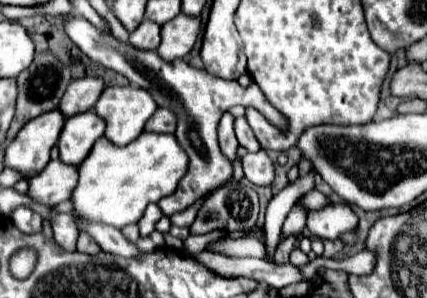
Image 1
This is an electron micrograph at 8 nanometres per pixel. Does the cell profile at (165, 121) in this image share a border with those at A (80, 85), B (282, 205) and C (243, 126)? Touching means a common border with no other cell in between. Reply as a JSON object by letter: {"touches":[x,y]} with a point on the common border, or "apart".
{"A":"apart","B":"apart","C":"apart"}

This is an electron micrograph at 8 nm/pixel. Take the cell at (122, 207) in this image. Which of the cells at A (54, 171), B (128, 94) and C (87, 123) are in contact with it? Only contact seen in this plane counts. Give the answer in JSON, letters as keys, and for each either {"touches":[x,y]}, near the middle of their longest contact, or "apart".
{"A":{"touches":[76,182]},"B":{"touches":[123,145]},"C":{"touches":[89,151]}}

